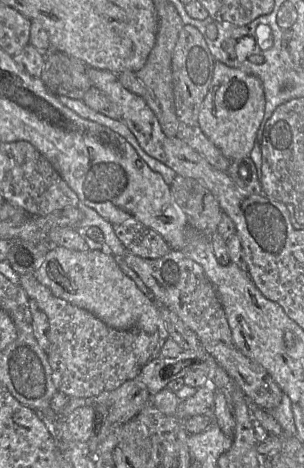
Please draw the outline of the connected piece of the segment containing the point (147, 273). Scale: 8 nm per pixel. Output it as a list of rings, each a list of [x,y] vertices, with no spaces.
[[[127,250],[123,260],[151,291],[152,299],[174,312],[201,342],[234,345],[222,304],[201,265],[186,257],[180,250],[170,250],[158,259],[142,258]]]

